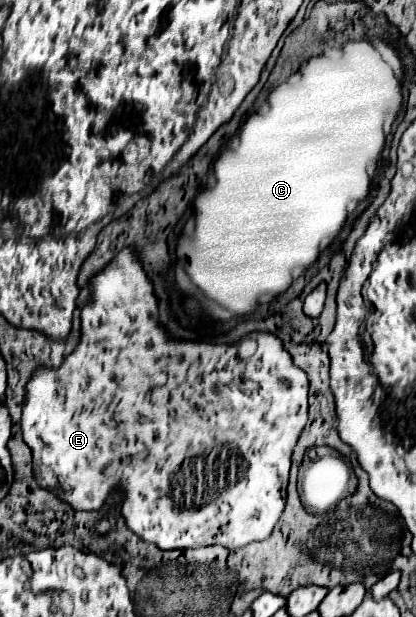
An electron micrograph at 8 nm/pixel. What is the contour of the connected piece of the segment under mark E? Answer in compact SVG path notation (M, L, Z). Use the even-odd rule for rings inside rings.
M133 247L123 249L117 255L117 259L105 267L105 271L101 271L97 277L93 277L91 289L93 289L91 303L85 305L81 311L81 313L85 313L85 321L81 321L81 339L79 339L79 345L75 347L75 351L69 357L65 357L65 361L59 369L53 369L53 367L37 369L33 373L31 381L27 383L27 399L25 399L25 407L23 407L21 427L23 427L23 439L33 451L33 465L37 465L35 467L37 483L43 489L53 491L59 499L69 503L75 511L97 511L103 507L107 495L111 493L111 489L115 485L125 487L127 497L123 501L121 513L123 513L129 529L133 529L141 539L155 543L163 551L207 547L207 545L221 545L227 549L237 549L237 547L245 547L253 541L267 539L285 509L291 451L299 439L299 433L303 431L303 427L307 423L309 383L307 383L305 373L293 365L291 355L283 349L281 341L271 333L259 333L257 351L251 357L251 363L243 363L243 365L239 361L237 345L223 347L223 345L207 345L207 343L171 339L157 325L157 299L153 295L153 285L147 279L145 269L139 263L139 255ZM233 415L235 415L235 425L229 425L229 419L233 419Z

